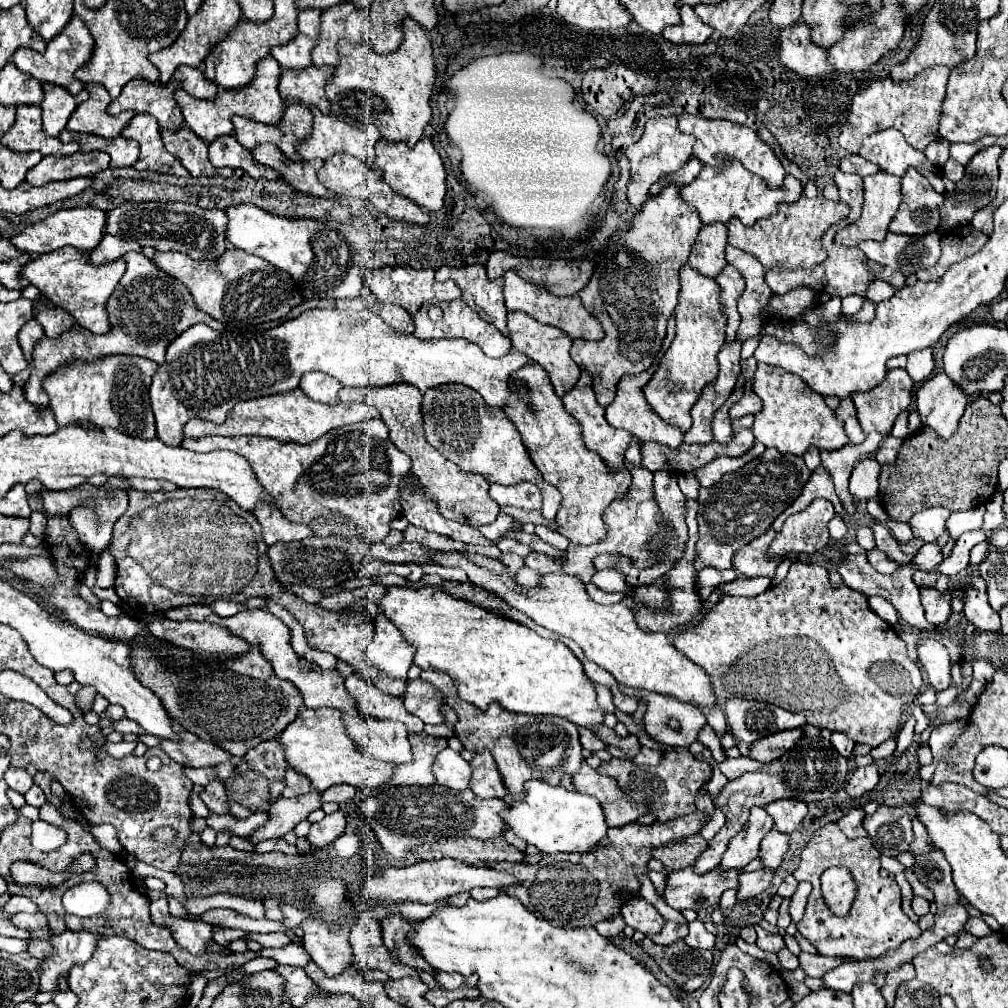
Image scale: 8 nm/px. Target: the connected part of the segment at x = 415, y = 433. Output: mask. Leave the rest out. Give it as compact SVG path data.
M389 385L383 389L363 389L363 387L343 387L339 391L339 399L343 403L367 403L373 405L385 425L389 427L391 441L411 457L413 461L413 477L419 487L411 487L413 493L421 493L425 499L433 501L439 513L451 521L461 521L471 527L481 527L493 523L499 515L499 505L491 501L487 489L489 483L483 477L475 477L469 473L459 471L457 465L451 465L437 449L433 449L423 433L423 419L421 419L421 399L423 395L413 385Z

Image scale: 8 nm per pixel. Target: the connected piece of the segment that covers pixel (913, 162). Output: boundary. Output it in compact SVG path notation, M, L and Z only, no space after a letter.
M895 129L867 137L867 141L863 141L863 149L859 151L859 155L877 163L885 173L899 177L907 171L907 167L915 167L921 175L929 179L931 187L937 193L945 193L941 171L935 169L921 151L913 149L905 141L905 137Z

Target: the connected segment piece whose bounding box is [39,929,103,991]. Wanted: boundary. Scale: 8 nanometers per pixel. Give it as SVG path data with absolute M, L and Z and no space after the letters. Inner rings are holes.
M63 931L51 939L51 945L57 949L57 955L43 961L43 981L39 991L53 991L55 977L59 973L69 973L73 965L83 965L89 961L97 949L97 943L103 935L93 931Z

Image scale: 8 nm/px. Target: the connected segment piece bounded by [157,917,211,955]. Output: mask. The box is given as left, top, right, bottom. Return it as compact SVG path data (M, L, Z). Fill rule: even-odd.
M157 919L159 925L165 925L173 931L175 939L179 945L189 949L193 955L205 953L207 947L205 943L211 939L211 925L203 921L193 921L193 919Z

